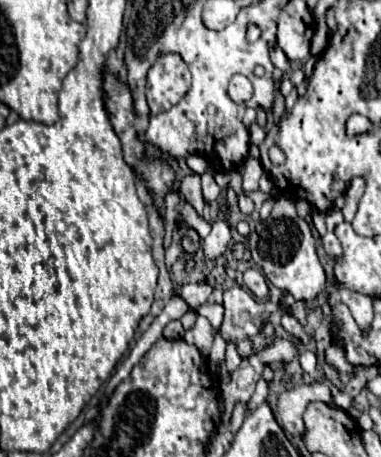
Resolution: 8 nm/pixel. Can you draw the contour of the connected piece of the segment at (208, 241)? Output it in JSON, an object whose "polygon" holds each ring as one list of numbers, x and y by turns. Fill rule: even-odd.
{"polygon":[[218,219,212,225,210,235,206,239,202,239,204,257,210,259,210,261,214,261,214,259,222,257,228,251,228,245,230,245,230,227,226,225,226,221]]}

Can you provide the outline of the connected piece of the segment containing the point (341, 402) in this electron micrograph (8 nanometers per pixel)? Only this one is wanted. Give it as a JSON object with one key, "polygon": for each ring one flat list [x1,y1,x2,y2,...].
{"polygon":[[348,385,344,387,344,389,340,389,334,397,332,397,332,403,330,405,334,405,334,407,338,407,338,409,350,409,350,405,352,405,352,393,350,393,350,389,348,389]]}

